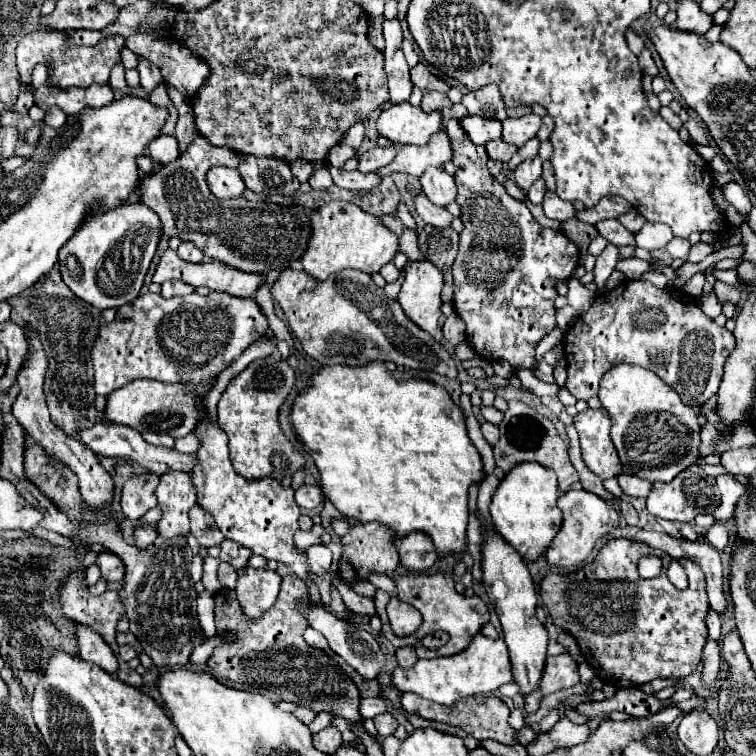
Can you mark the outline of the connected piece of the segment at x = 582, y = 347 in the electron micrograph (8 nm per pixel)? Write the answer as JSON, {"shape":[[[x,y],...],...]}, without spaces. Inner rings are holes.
{"shape":[[[625,281],[619,287],[601,293],[591,309],[583,315],[577,317],[577,321],[569,327],[565,333],[565,355],[567,355],[567,389],[573,397],[577,399],[591,399],[597,397],[599,391],[599,381],[617,363],[635,363],[643,369],[649,369],[657,373],[669,387],[677,391],[681,401],[689,407],[699,407],[703,405],[711,395],[717,393],[721,377],[723,377],[723,365],[725,359],[733,351],[733,335],[725,329],[719,327],[713,319],[705,317],[701,307],[687,299],[691,295],[679,293],[673,289],[659,289],[651,285],[649,281]]]}

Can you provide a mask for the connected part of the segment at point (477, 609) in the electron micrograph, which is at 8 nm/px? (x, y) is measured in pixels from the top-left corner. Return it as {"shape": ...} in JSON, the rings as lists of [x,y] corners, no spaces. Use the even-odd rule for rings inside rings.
{"shape":[[[437,571],[437,573],[415,573],[415,575],[409,573],[409,575],[397,575],[397,577],[393,577],[393,583],[395,583],[395,587],[397,587],[397,597],[399,597],[399,601],[413,605],[413,607],[421,613],[423,623],[421,623],[421,627],[419,627],[413,635],[409,635],[409,637],[397,637],[397,635],[391,631],[389,621],[387,621],[387,615],[385,615],[385,607],[387,607],[391,595],[385,593],[385,591],[381,591],[381,589],[377,589],[373,601],[375,601],[377,615],[381,617],[381,623],[383,623],[381,631],[383,631],[383,635],[393,643],[395,649],[409,647],[409,645],[415,647],[419,659],[431,659],[431,657],[441,657],[441,655],[457,655],[459,651],[463,651],[463,649],[467,647],[469,639],[471,639],[475,633],[479,633],[481,625],[489,621],[489,611],[487,611],[485,601],[483,601],[483,599],[477,599],[477,597],[471,597],[471,599],[469,599],[469,597],[465,597],[465,595],[459,595],[459,593],[455,591],[455,587],[453,587],[453,585],[455,585],[455,583],[453,583],[453,575],[449,575],[449,573]],[[435,631],[447,633],[447,635],[449,635],[449,641],[447,641],[441,649],[435,649],[435,651],[421,647],[421,637],[425,637],[425,635],[429,635],[429,633],[435,633]]]}

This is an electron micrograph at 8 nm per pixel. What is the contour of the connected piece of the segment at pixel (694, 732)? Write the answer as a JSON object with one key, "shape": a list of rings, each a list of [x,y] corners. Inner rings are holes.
{"shape":[[[693,709],[681,719],[677,727],[677,737],[691,753],[711,755],[719,739],[719,729],[715,719],[707,711]]]}

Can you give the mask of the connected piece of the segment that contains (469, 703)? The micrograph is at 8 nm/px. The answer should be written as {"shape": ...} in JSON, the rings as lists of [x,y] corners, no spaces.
{"shape":[[[403,693],[401,695],[401,705],[407,713],[415,713],[423,719],[457,725],[479,741],[481,739],[493,739],[493,741],[499,741],[503,745],[515,745],[515,733],[517,731],[509,725],[509,721],[507,721],[509,719],[509,707],[499,697],[469,697],[469,699],[457,701],[457,705],[453,705],[453,707],[441,707],[437,703],[429,703],[427,699],[421,699],[419,695]]]}

